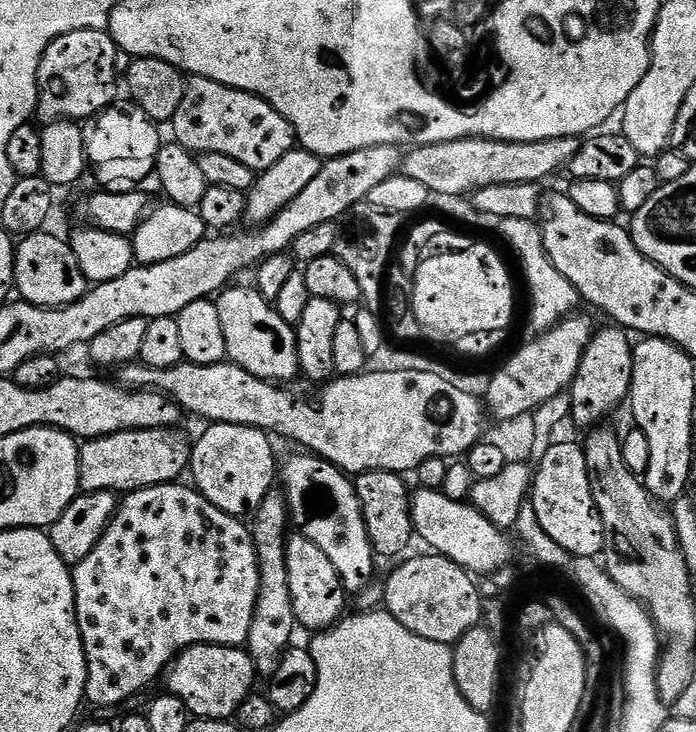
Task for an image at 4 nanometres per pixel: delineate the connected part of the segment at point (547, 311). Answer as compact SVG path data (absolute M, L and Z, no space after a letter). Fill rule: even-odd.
M506 218L499 221L498 227L502 235L508 239L510 247L516 251L516 256L520 259L520 264L524 267L524 280L528 283L528 292L532 295L532 328L533 333L539 334L547 332L559 320L573 311L572 308L578 304L576 287L550 262L546 254L546 246L542 242L540 228L532 220L523 220L522 218Z

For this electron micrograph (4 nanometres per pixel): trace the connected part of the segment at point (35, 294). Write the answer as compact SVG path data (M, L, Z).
M48 230L33 232L25 236L16 246L16 283L15 291L20 292L19 299L26 304L39 308L61 308L80 300L90 285L82 270L72 257L72 250L67 239L59 240L51 236Z

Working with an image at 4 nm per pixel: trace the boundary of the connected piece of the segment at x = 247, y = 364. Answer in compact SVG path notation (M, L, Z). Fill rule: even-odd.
M229 286L215 297L218 319L222 322L222 334L226 338L227 359L242 370L254 374L259 380L292 382L301 375L296 350L296 329L287 324L275 307L255 287Z

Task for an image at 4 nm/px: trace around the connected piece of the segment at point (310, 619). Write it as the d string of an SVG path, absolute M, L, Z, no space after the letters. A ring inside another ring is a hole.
M299 534L287 537L285 546L285 566L288 575L290 598L293 602L295 623L302 629L327 630L345 615L346 593L340 584L338 574L330 563L330 558L310 542L310 538Z

